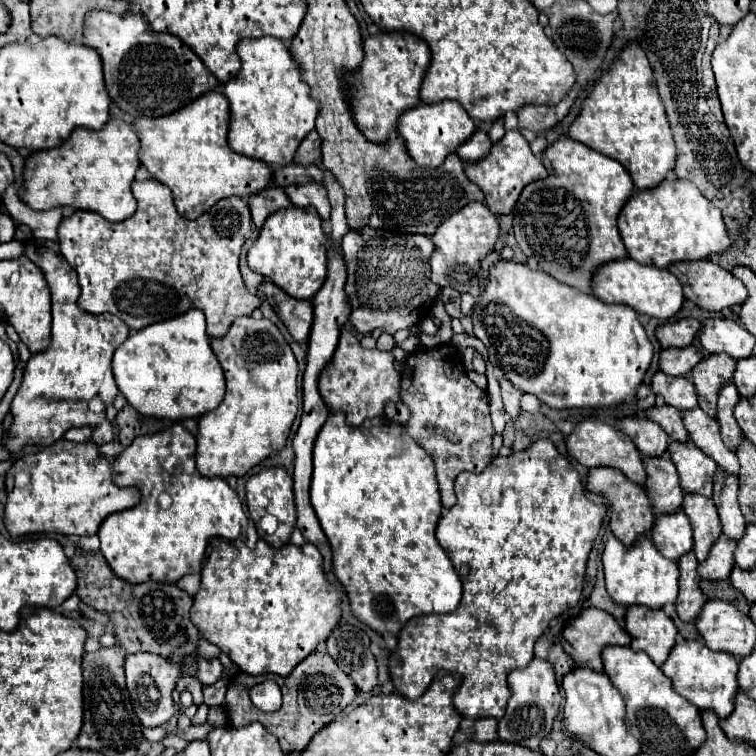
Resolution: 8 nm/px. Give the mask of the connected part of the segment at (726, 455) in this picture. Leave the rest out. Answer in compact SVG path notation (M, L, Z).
M699 407L687 409L681 413L685 429L689 433L689 439L705 453L709 455L721 469L727 473L739 475L739 461L737 455L721 441L719 425L713 417L707 417Z

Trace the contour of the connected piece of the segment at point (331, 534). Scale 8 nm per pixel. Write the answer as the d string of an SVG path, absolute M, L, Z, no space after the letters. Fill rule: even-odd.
M331 413L323 425L323 429L319 431L319 437L315 441L315 449L313 449L313 477L311 477L311 505L321 521L321 527L331 543L331 551L333 551L332 571L335 578L345 589L349 601L351 601L351 611L353 615L363 621L365 625L369 625L373 631L377 633L391 633L391 635L399 635L399 631L403 629L403 625L417 617L417 615L429 615L429 613L451 613L459 601L461 601L461 581L451 565L451 561L447 559L445 551L441 549L441 545L435 539L435 527L437 521L441 517L441 497L439 497L439 489L437 489L437 481L435 481L435 469L433 469L433 459L405 433L403 425L387 419L387 417L375 417L375 419L367 419L363 421L363 425L359 427L351 427L345 421L343 413Z

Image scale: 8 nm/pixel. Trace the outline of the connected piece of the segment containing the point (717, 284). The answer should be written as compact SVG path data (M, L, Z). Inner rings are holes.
M703 259L703 261L683 261L683 263L671 263L669 271L681 281L683 285L683 295L685 299L693 301L695 305L707 309L707 311L721 311L725 307L735 307L741 305L747 297L747 289L745 285L731 275L727 269Z

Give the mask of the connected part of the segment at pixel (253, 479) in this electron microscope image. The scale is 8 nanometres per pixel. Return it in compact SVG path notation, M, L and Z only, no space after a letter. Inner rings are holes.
M271 467L271 469L263 469L257 475L251 475L249 481L247 481L247 509L249 509L249 517L253 519L255 525L259 525L259 519L265 513L275 515L277 521L279 521L277 531L273 535L267 535L263 529L257 529L259 537L269 541L273 547L287 545L289 537L291 537L291 533L295 529L295 519L297 519L295 501L293 501L293 479L289 477L289 473L283 467Z

